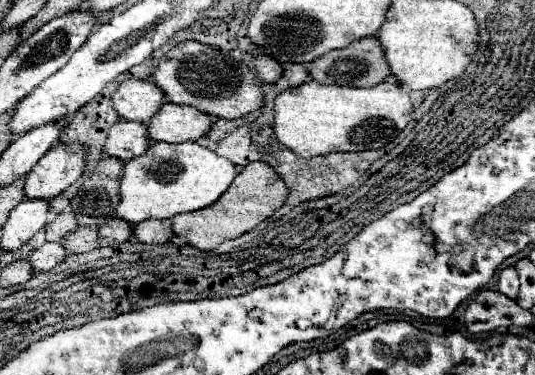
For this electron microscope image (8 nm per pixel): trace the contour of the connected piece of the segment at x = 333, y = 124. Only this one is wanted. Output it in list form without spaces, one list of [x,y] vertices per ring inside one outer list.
[[[307,81],[305,85],[279,93],[273,111],[275,137],[299,157],[309,159],[333,151],[381,149],[405,129],[405,125],[411,121],[413,107],[409,93],[399,83],[391,81],[383,81],[369,89]]]

